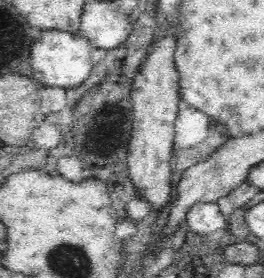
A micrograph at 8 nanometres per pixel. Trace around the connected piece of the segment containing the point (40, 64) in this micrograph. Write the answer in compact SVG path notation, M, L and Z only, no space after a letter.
M42 30L32 44L30 62L34 76L40 83L51 87L68 88L82 84L93 71L93 66L100 61L107 61L108 49L96 48L82 34L60 30Z

